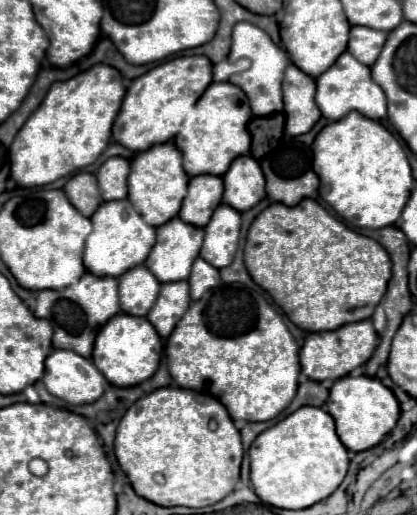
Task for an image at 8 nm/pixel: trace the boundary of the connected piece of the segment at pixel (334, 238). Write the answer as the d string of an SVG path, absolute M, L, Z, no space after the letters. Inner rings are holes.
M302 199L302 203L296 207L286 207L282 203L272 203L266 207L248 229L244 263L250 277L270 293L270 297L288 315L288 319L306 331L338 329L346 323L372 317L374 307L386 293L386 285L392 276L391 259L378 241L354 233L354 230L330 215L314 199Z

